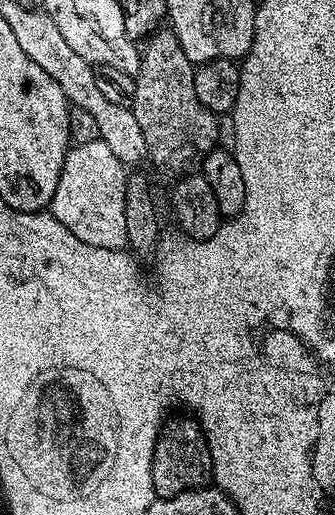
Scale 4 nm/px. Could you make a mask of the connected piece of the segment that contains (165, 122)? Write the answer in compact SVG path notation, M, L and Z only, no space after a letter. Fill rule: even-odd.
M155 32L145 42L146 49L144 45L141 50L142 66L134 83L132 108L140 131L144 131L149 160L162 169L186 171L197 166L219 144L219 118L196 99L195 62L184 55L173 32L162 32Z

